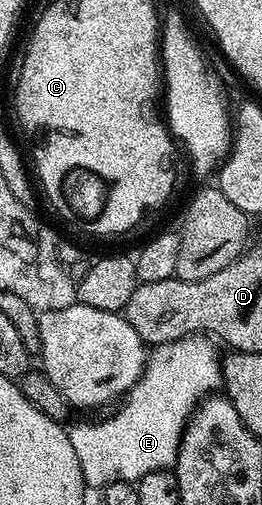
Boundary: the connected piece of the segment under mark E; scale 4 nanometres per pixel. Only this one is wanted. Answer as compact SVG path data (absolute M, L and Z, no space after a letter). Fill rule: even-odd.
M200 333L157 346L147 356L140 379L123 400L124 408L113 419L67 428L70 445L78 453L78 465L82 465L82 477L89 488L100 489L114 481L136 483L146 473L175 468L180 438L192 410L222 383L222 359L219 354L216 356L215 346L211 338Z

